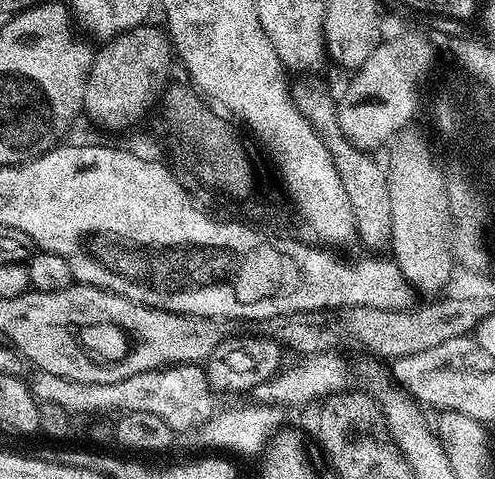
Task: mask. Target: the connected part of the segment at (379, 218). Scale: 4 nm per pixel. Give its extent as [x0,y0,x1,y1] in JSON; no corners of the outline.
[293,86,391,248]

